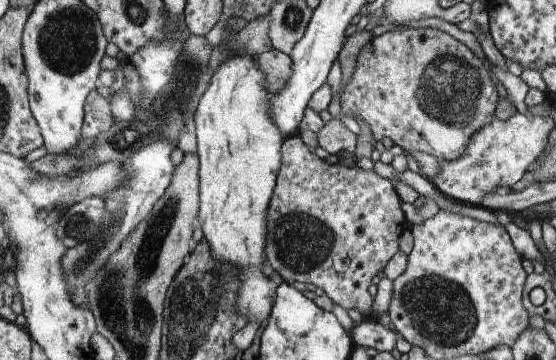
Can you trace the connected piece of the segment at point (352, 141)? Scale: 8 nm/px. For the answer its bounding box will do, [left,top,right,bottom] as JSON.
[317,116,357,154]

